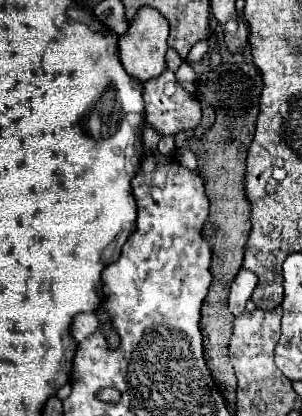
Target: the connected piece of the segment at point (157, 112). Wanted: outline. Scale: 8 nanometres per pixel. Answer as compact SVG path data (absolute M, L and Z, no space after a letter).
M170 70L144 82L144 108L146 122L164 136L194 128L202 116L200 102L184 92Z

